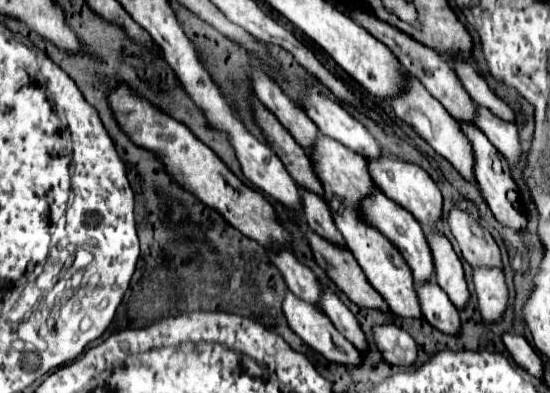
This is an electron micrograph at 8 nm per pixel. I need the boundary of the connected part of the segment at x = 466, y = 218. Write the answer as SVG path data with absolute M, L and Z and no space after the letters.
M453 209L447 219L461 247L461 253L471 267L503 269L501 251L485 227L481 227L469 213L459 211L459 209Z

